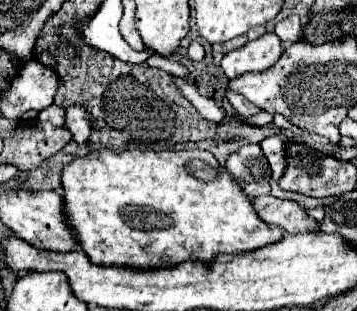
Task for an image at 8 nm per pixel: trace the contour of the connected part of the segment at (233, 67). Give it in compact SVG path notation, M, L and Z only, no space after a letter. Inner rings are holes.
M264 34L258 40L248 42L244 48L228 52L220 66L224 74L234 80L246 72L254 72L256 68L270 68L280 58L282 46L276 34Z

